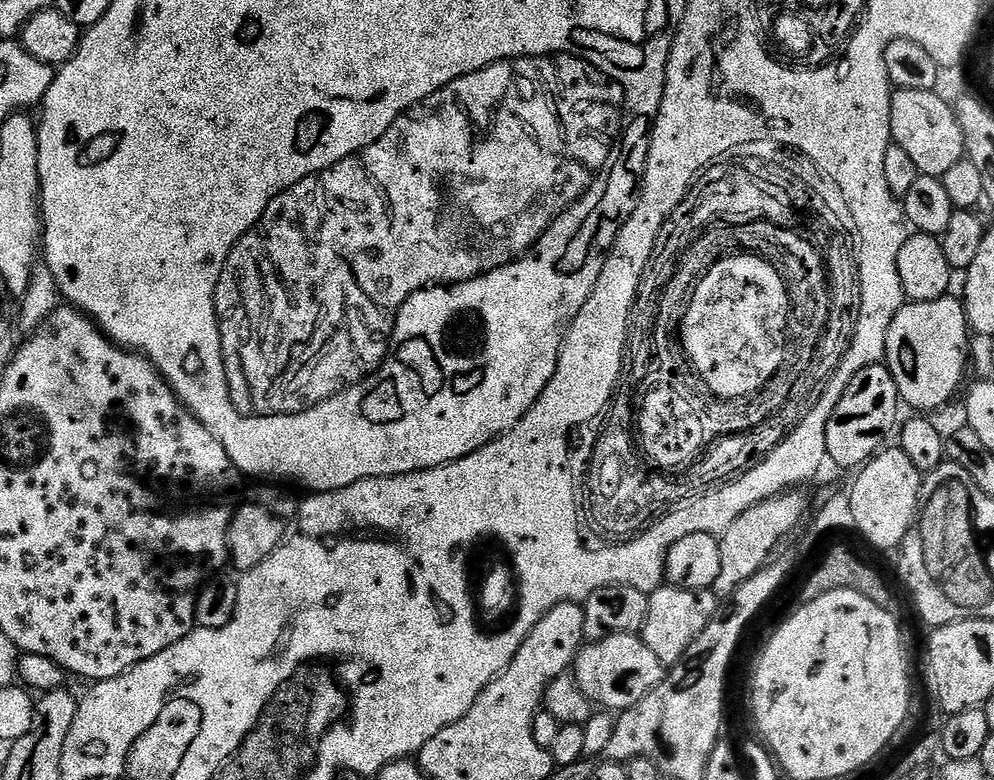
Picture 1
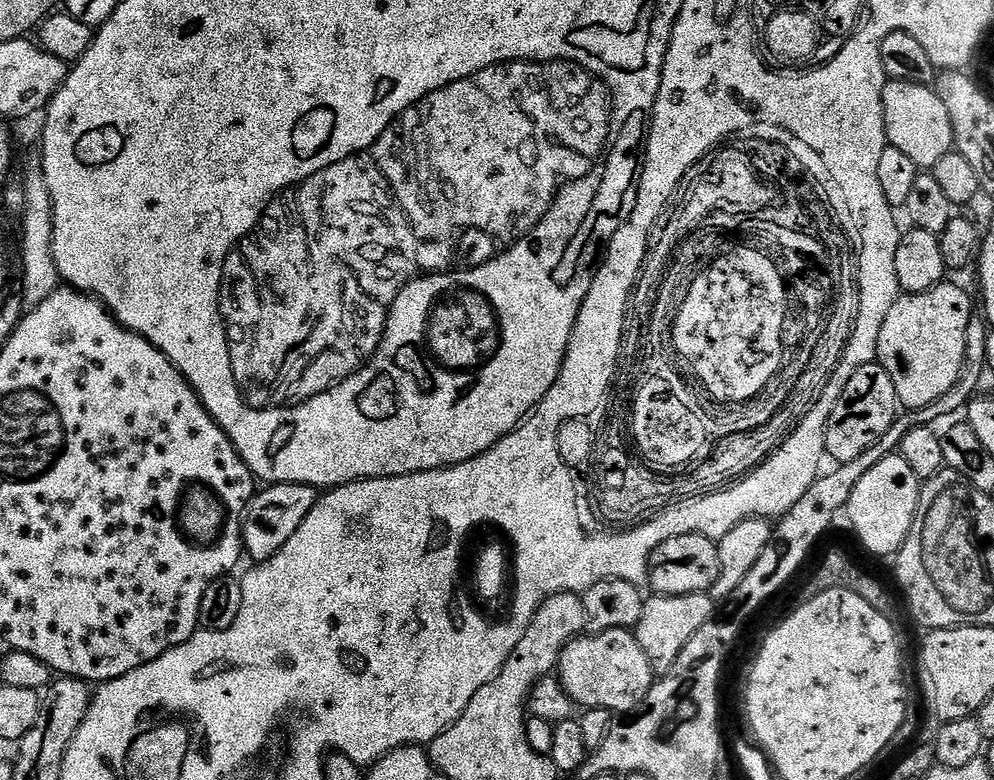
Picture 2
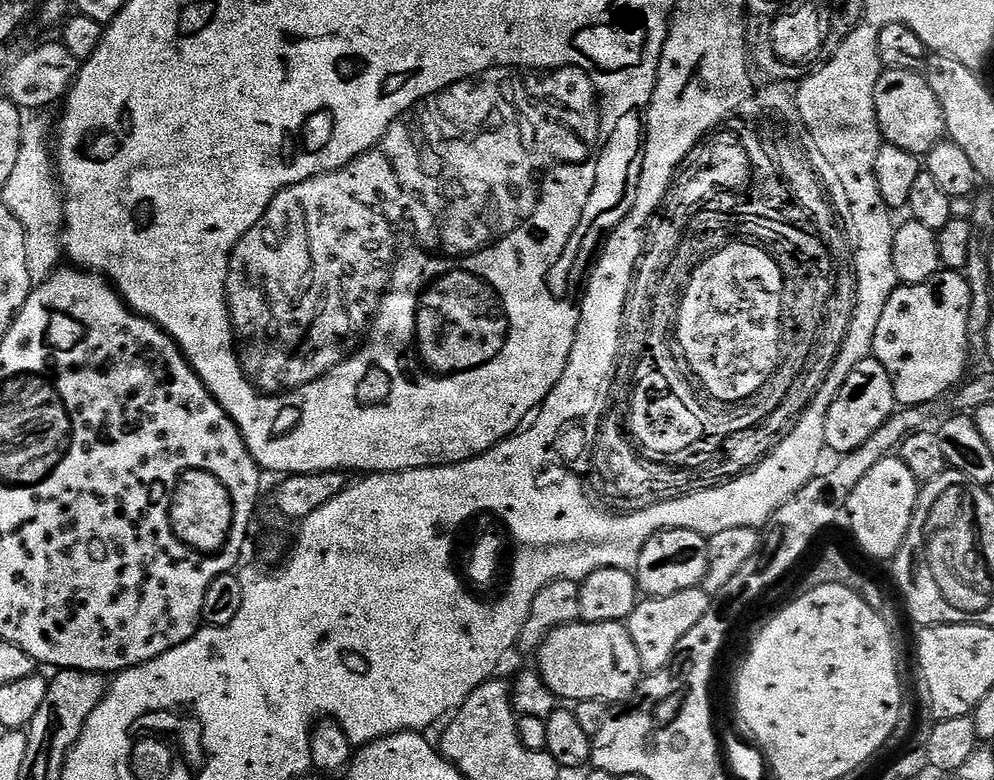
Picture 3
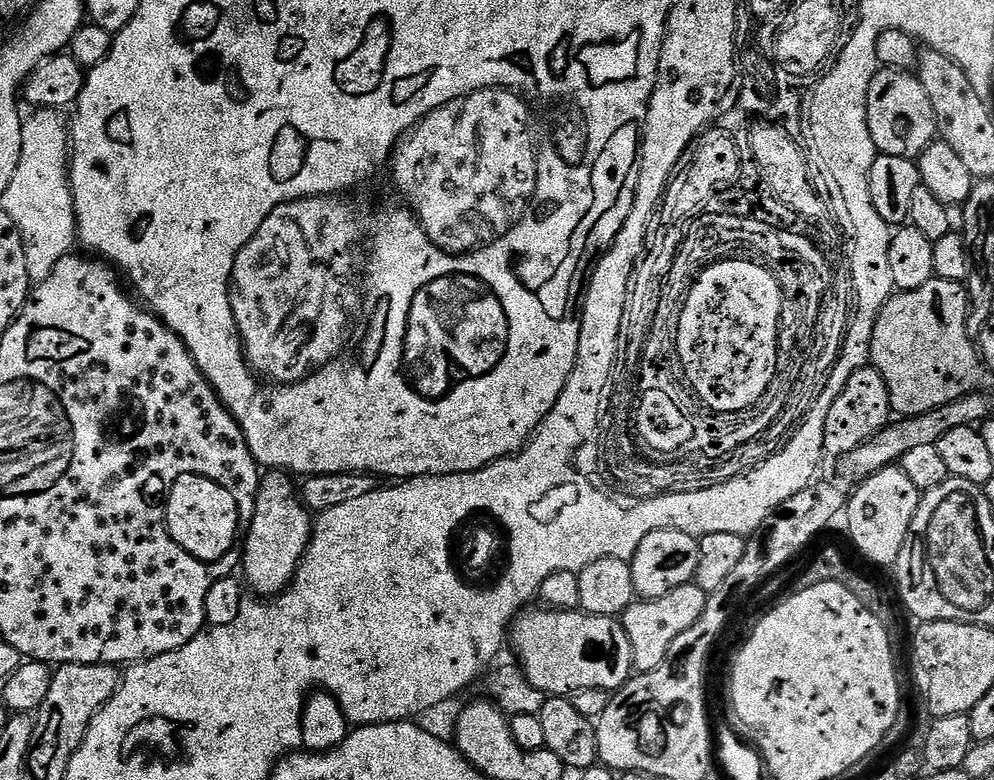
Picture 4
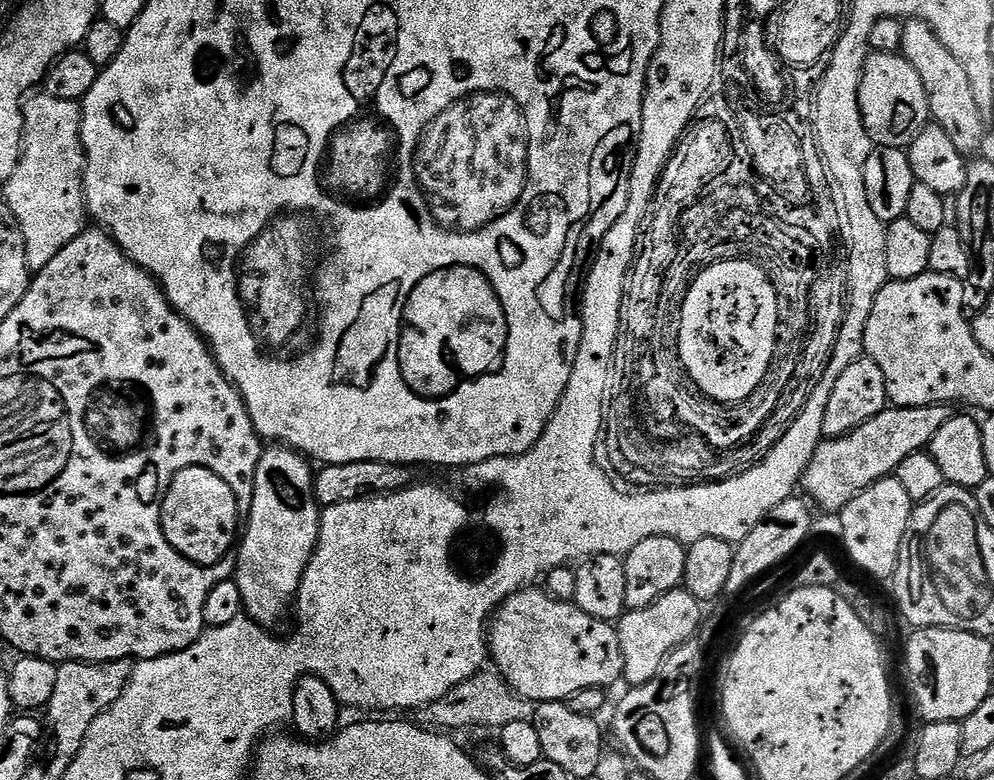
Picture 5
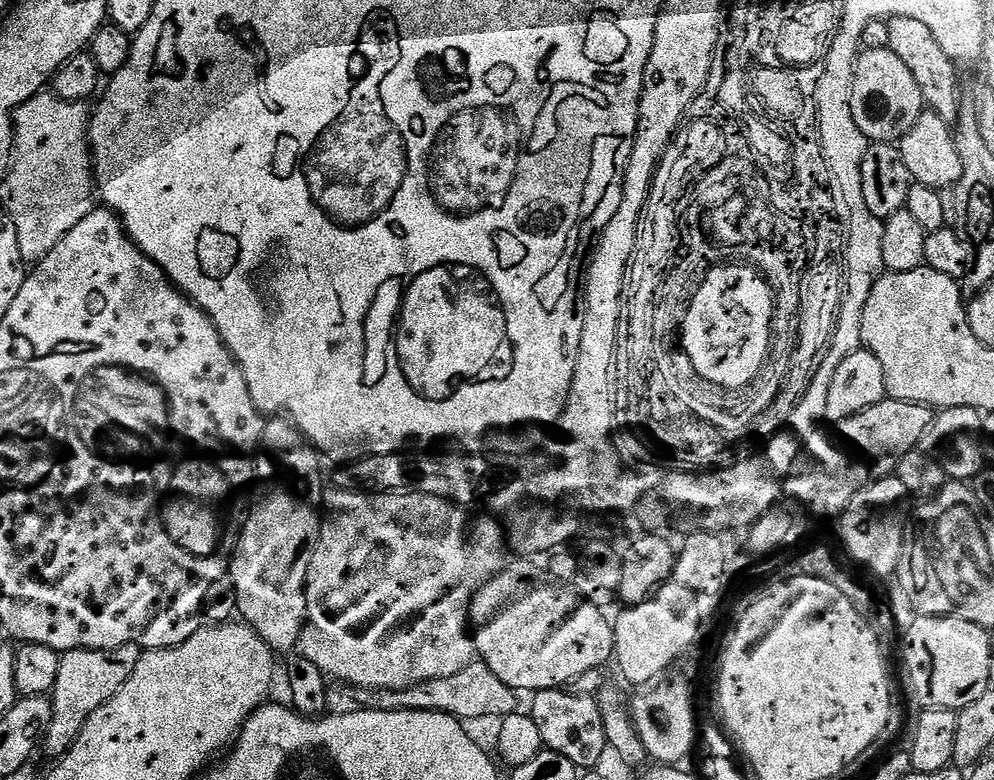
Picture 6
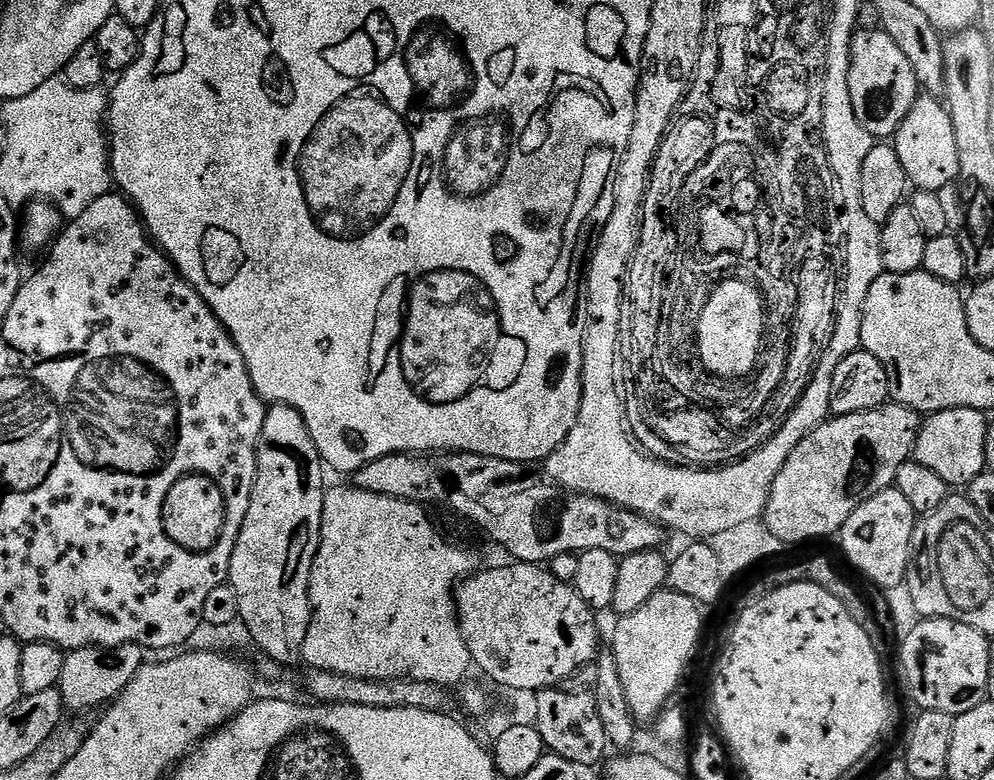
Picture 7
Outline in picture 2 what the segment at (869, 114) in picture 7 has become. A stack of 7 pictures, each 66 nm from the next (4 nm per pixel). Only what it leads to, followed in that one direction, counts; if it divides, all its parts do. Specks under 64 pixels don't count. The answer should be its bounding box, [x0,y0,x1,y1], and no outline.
[882,80,956,170]

